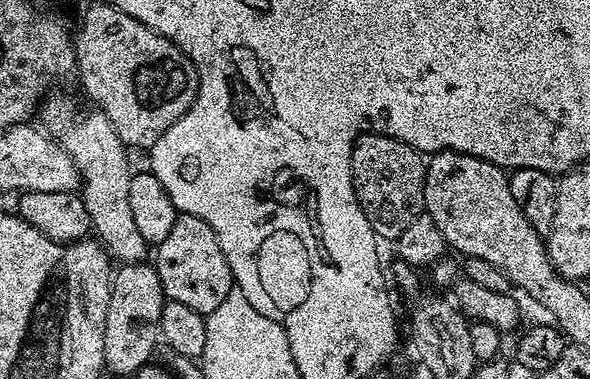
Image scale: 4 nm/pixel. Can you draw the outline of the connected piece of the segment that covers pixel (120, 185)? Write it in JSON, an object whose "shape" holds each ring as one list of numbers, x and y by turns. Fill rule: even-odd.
{"shape":[[54,93,42,102,41,113,43,109,44,119,55,124,59,132,58,144,75,160,80,171,81,196,85,211,89,211,94,236,116,262,125,265,146,262,149,246,145,239,141,239,133,220,133,211,129,207,129,183,133,169,127,166,128,146,124,145,117,131,113,131,113,123,109,123,109,119,98,109,82,109,65,94]]}

